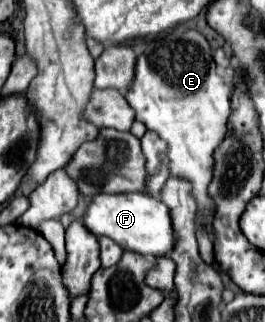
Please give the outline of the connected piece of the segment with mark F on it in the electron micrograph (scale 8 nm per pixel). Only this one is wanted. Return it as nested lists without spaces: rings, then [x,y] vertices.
[[[118,193],[118,195],[96,195],[84,213],[84,225],[96,237],[106,235],[116,241],[122,249],[136,251],[142,255],[158,257],[166,255],[174,245],[174,233],[170,223],[170,211],[160,199],[146,193]]]

